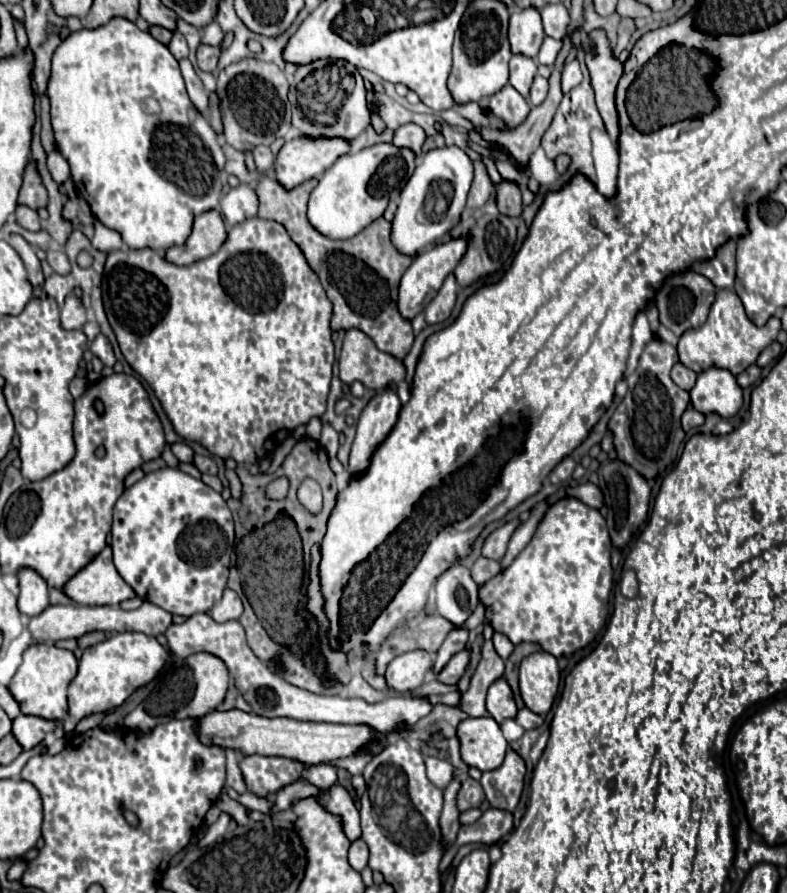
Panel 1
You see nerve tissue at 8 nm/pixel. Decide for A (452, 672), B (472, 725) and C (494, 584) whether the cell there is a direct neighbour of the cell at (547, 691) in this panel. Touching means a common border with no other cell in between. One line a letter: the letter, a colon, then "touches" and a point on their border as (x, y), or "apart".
A: apart
B: apart
C: touches (549, 653)

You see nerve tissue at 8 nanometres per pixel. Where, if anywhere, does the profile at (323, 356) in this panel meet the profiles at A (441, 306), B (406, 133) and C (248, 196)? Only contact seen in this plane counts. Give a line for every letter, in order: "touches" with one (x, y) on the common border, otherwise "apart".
A: apart
B: apart
C: touches (242, 221)

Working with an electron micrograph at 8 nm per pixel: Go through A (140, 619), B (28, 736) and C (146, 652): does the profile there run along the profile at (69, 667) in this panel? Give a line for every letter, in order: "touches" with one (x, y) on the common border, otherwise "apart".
A: touches (44, 642)
B: touches (40, 716)
C: touches (68, 687)

